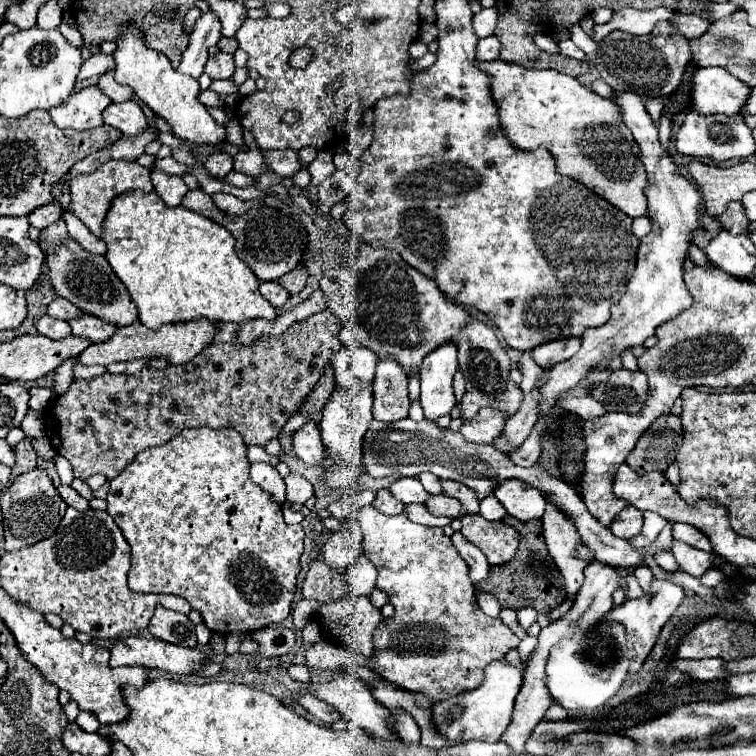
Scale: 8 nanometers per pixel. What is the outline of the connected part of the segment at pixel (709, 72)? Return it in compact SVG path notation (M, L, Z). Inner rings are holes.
M698 68L692 76L694 110L700 114L740 116L750 90L748 84L722 68Z

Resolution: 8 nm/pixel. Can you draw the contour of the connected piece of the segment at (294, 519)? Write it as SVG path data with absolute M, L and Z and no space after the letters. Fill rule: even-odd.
M284 502L282 512L284 512L284 520L286 520L288 524L300 524L300 522L304 520L304 514L298 512L298 510L294 510L290 502Z

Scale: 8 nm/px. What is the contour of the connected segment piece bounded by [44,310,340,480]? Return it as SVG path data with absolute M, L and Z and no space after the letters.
M324 310L320 314L314 314L302 322L296 322L292 324L284 334L276 336L276 338L260 338L258 342L250 344L250 346L240 346L240 344L212 344L208 348L204 348L198 356L194 356L190 362L186 364L178 364L178 366L170 366L166 370L154 370L154 368L144 368L142 372L134 374L134 376L126 376L126 374L110 374L106 372L104 376L98 376L98 378L92 378L92 380L74 380L68 388L66 394L58 396L56 402L52 404L52 408L44 414L44 419L47 424L47 435L50 437L52 446L56 448L56 452L64 458L70 460L72 468L74 468L74 476L80 478L80 480L86 480L90 478L92 474L104 474L106 478L116 478L120 474L120 468L124 468L128 462L132 462L132 458L146 450L146 448L152 448L152 446L162 446L164 442L168 442L170 438L178 436L182 430L186 428L202 428L202 426L212 426L212 428L224 428L228 424L234 424L236 430L240 434L244 434L244 442L248 444L260 444L264 446L270 438L276 438L276 434L282 430L282 426L288 422L288 418L294 414L294 410L300 408L300 402L304 402L306 394L312 390L312 386L318 382L318 378L322 376L324 372L324 364L332 358L332 352L340 348L340 338L338 338L338 332L340 332L340 320L330 312L330 310Z

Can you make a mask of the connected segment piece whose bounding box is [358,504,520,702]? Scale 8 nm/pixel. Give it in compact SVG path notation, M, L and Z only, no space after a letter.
M372 504L358 510L358 522L364 532L364 556L378 570L376 586L388 594L388 600L394 606L394 616L382 620L374 630L374 654L370 656L372 670L400 688L424 692L432 702L440 702L456 696L460 690L480 686L484 682L484 668L496 660L504 660L506 652L516 648L520 640L500 622L500 618L490 618L480 610L472 596L474 586L470 580L470 568L460 558L450 538L440 528L412 522L406 512L388 516Z

